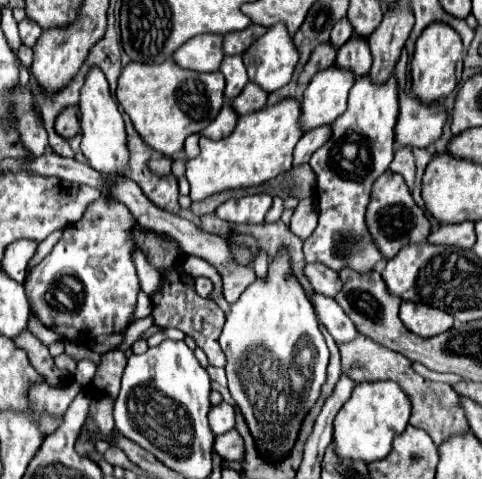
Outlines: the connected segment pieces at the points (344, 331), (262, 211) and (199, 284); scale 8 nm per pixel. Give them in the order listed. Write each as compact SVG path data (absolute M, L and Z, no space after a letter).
M312 292L312 296L308 296L308 300L312 302L312 306L314 306L316 314L318 314L318 320L324 324L324 328L332 334L332 338L336 342L348 342L348 340L356 338L358 332L356 332L352 320L348 320L348 316L336 304L334 298Z
M252 194L224 202L222 206L218 206L216 216L236 224L260 224L264 222L264 216L270 210L270 206L272 206L272 196Z
M206 277L195 278L196 292L203 298L210 299L214 288L212 281Z

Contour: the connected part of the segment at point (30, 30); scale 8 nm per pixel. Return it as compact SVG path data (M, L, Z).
M24 18L24 20L18 24L18 28L20 28L22 44L26 44L28 48L34 48L36 40L38 40L38 38L40 38L40 34L42 34L42 28L40 28L36 22L28 20L28 18Z

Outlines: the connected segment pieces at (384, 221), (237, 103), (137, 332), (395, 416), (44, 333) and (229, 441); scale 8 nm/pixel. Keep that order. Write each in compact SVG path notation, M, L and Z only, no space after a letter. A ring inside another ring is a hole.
M390 170L384 172L384 176L380 176L372 188L366 220L368 220L368 232L372 232L372 238L376 238L376 244L380 248L380 252L384 252L386 260L396 256L396 252L402 246L420 244L430 234L430 222L424 214L424 210L412 200L410 190L404 184L404 178L396 176Z
M250 82L242 90L242 94L232 100L232 104L234 104L234 110L242 116L242 114L252 114L252 112L258 112L260 108L264 108L266 100L268 100L268 92Z
M152 316L138 320L127 329L124 334L124 341L115 349L125 352L130 349L134 342L140 339L141 335L153 325Z
M376 380L356 384L352 396L340 408L334 420L334 442L340 458L374 462L388 456L392 440L406 430L412 404L408 394L392 380Z
M32 314L28 320L28 329L46 346L63 340L61 336L46 328L46 326Z
M230 430L230 432L222 434L222 436L216 436L214 450L224 460L236 460L236 462L240 462L242 456L244 456L244 446L242 446L240 434L236 430Z

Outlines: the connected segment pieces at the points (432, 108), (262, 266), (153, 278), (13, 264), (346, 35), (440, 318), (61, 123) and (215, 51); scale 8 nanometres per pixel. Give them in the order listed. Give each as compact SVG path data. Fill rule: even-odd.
M400 90L400 116L396 124L396 142L400 146L430 146L440 138L446 120L448 114L442 102L422 104Z
M260 252L253 261L253 268L257 278L266 278L269 258L266 252Z
M136 250L136 268L138 268L142 290L148 296L152 296L152 292L156 292L156 284L160 284L160 276L158 276L156 268L152 264L148 264L148 258L142 250Z
M26 240L12 244L12 248L8 248L8 252L4 254L2 272L8 274L18 284L24 284L26 264L28 264L28 258L32 258L32 252L36 250L36 246L38 244L26 244Z
M340 20L336 22L336 26L332 28L332 36L330 36L330 44L334 48L340 48L342 44L346 44L352 36L352 26L348 24L348 20Z
M402 302L400 304L400 320L402 324L416 336L432 338L436 334L452 328L452 316L446 312L420 304L420 302Z
M70 106L66 110L60 112L60 116L56 118L56 132L62 138L74 138L80 132L80 108L78 106Z
M216 34L194 36L174 56L178 66L194 72L216 72L222 64L222 58L224 58L222 36ZM208 68L216 68L216 70L208 70Z

